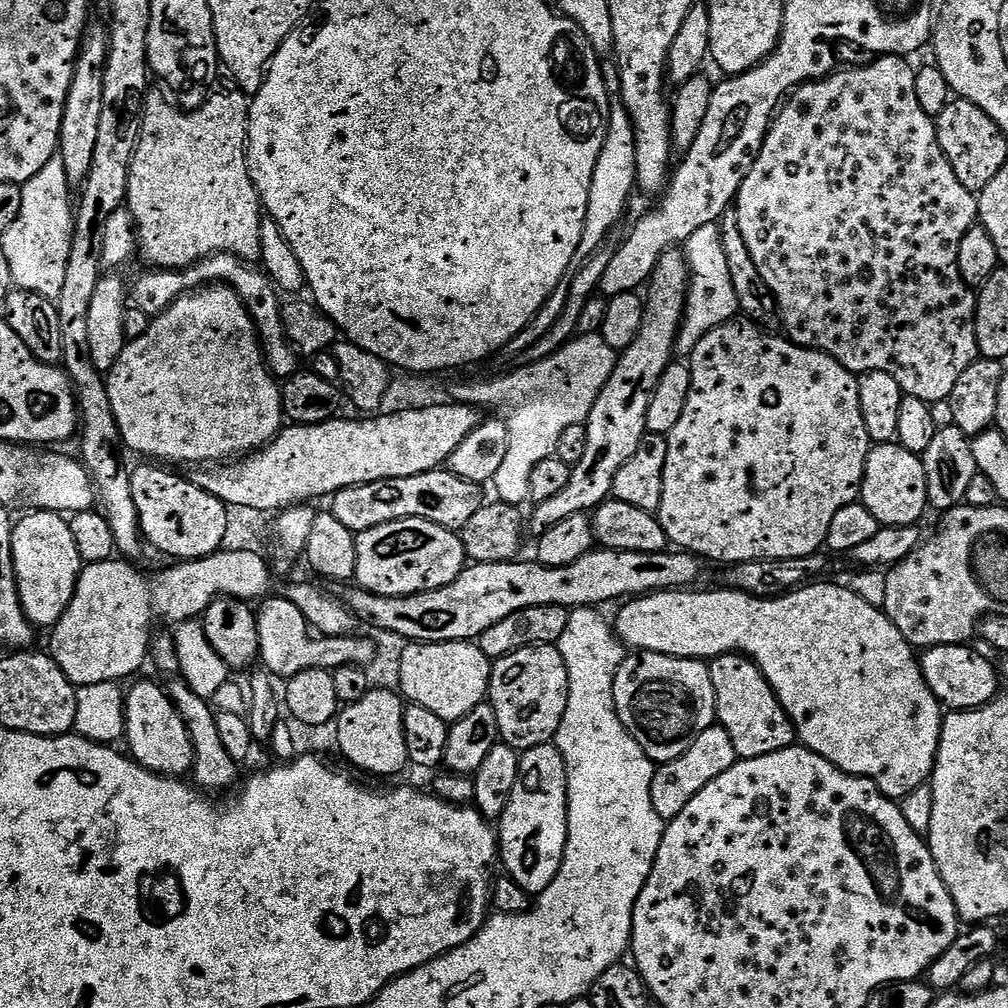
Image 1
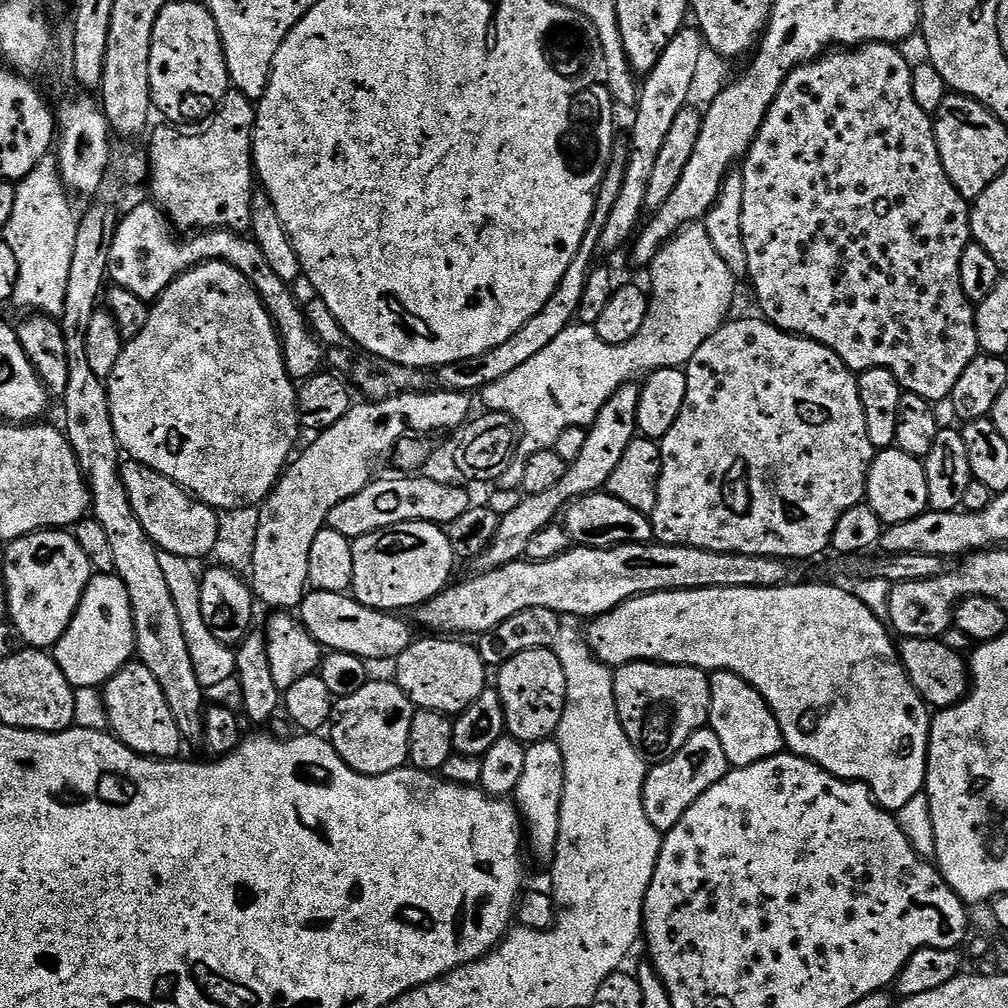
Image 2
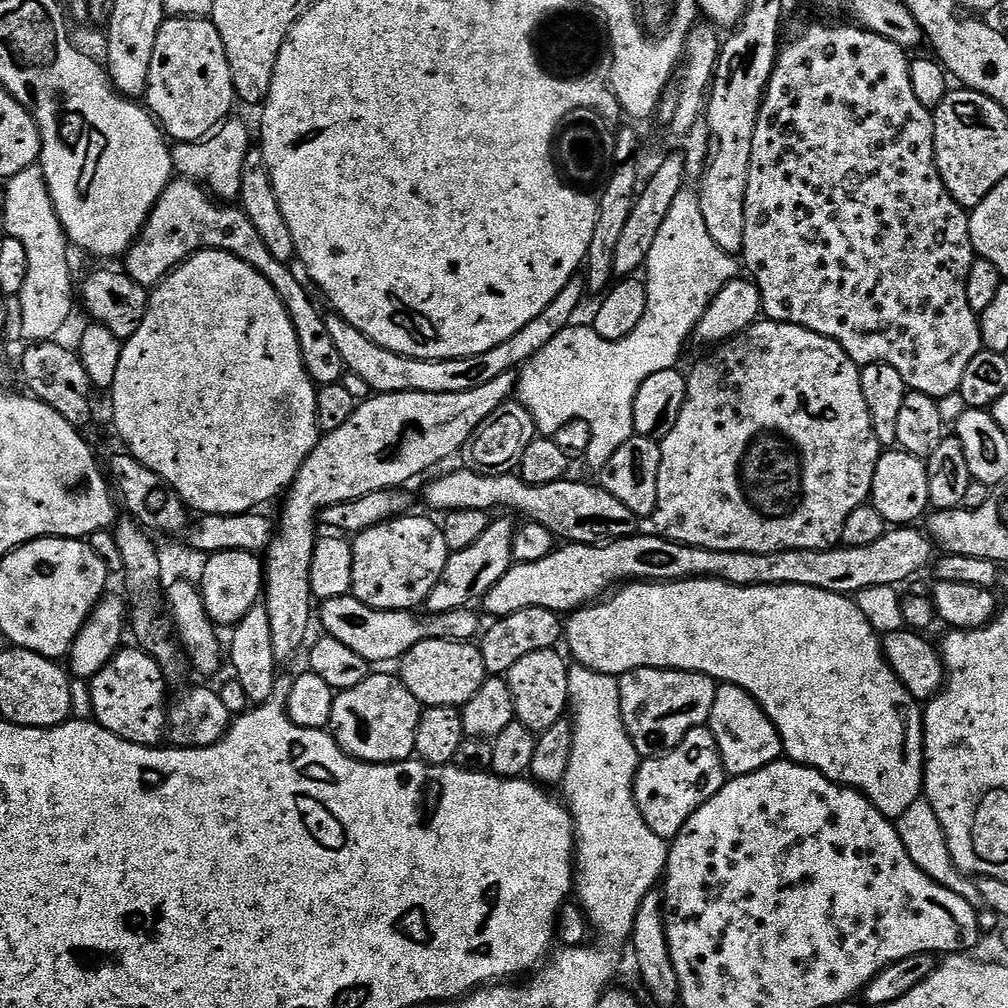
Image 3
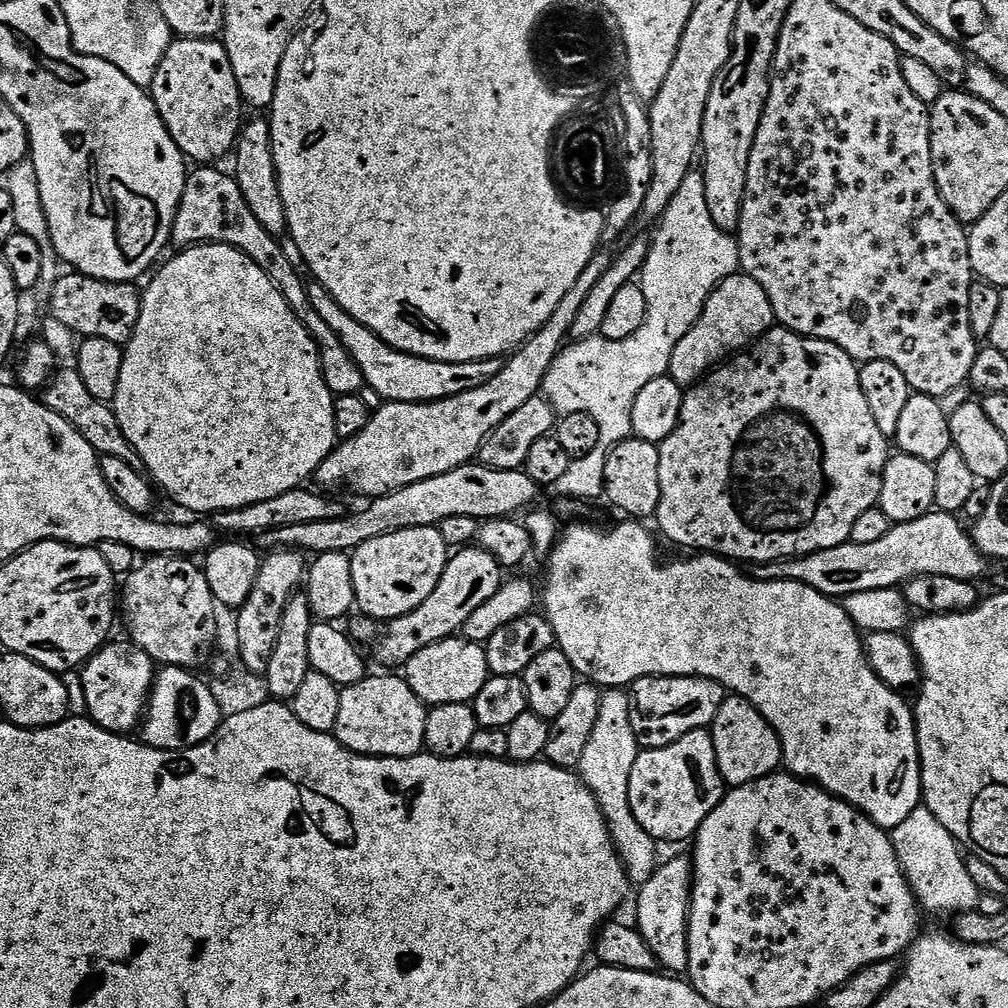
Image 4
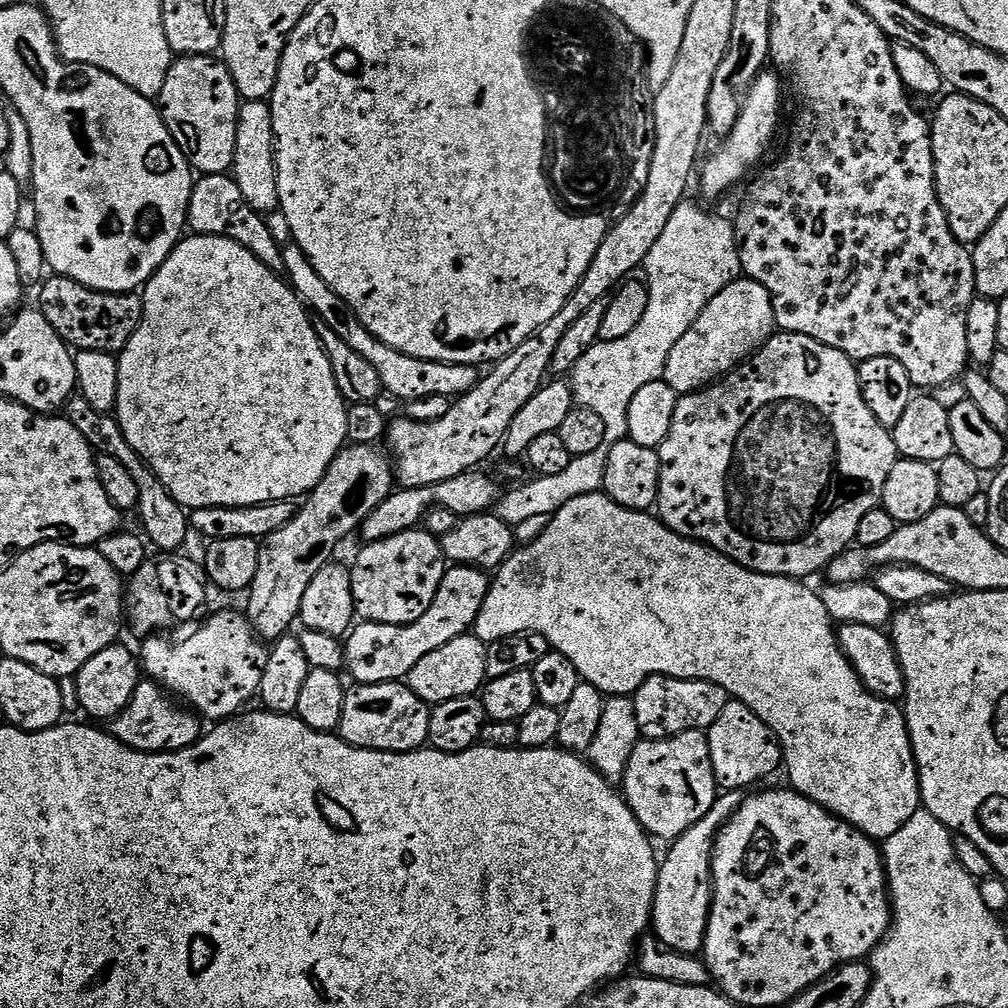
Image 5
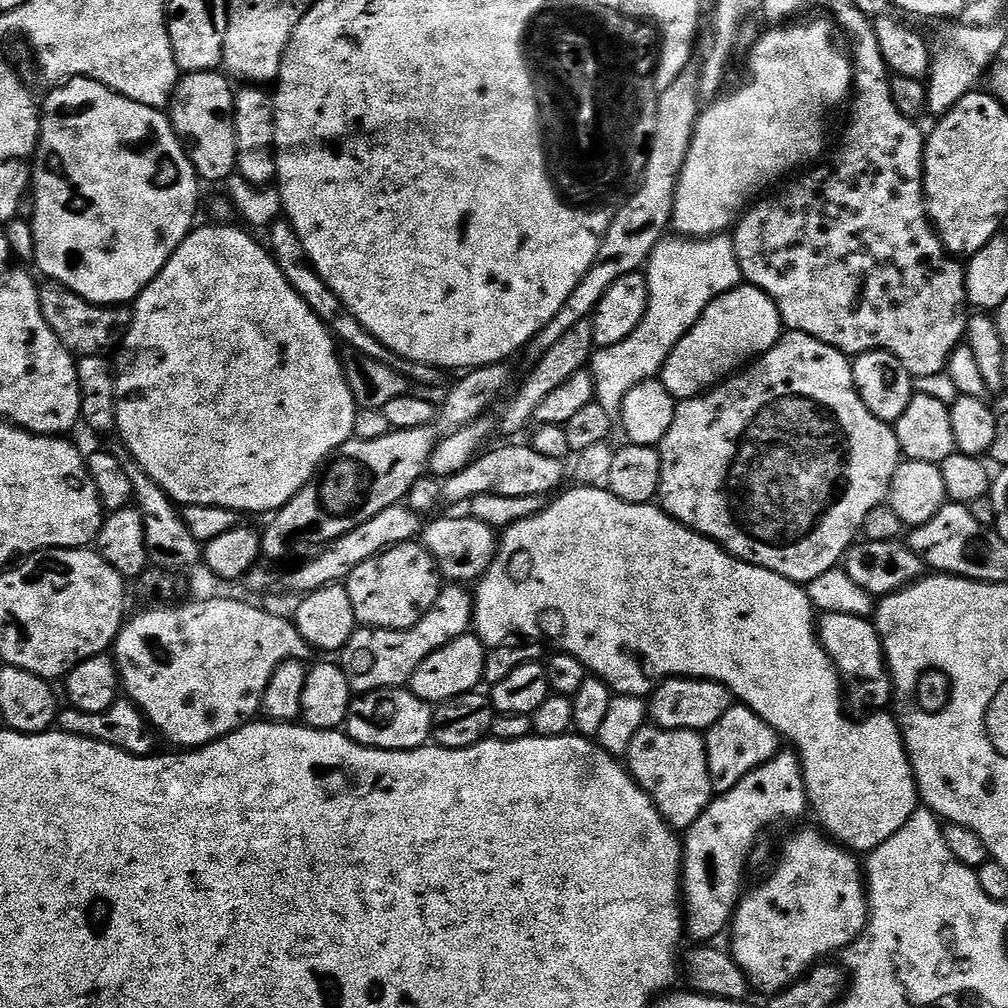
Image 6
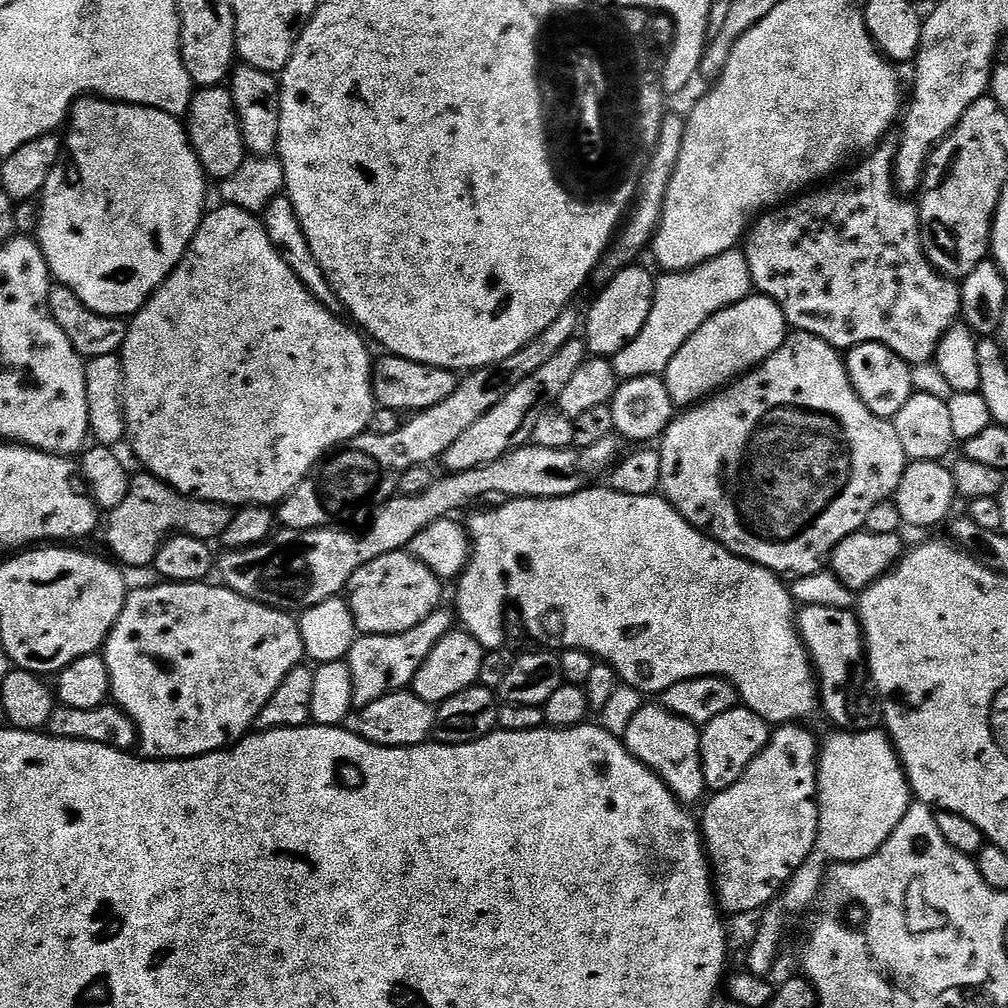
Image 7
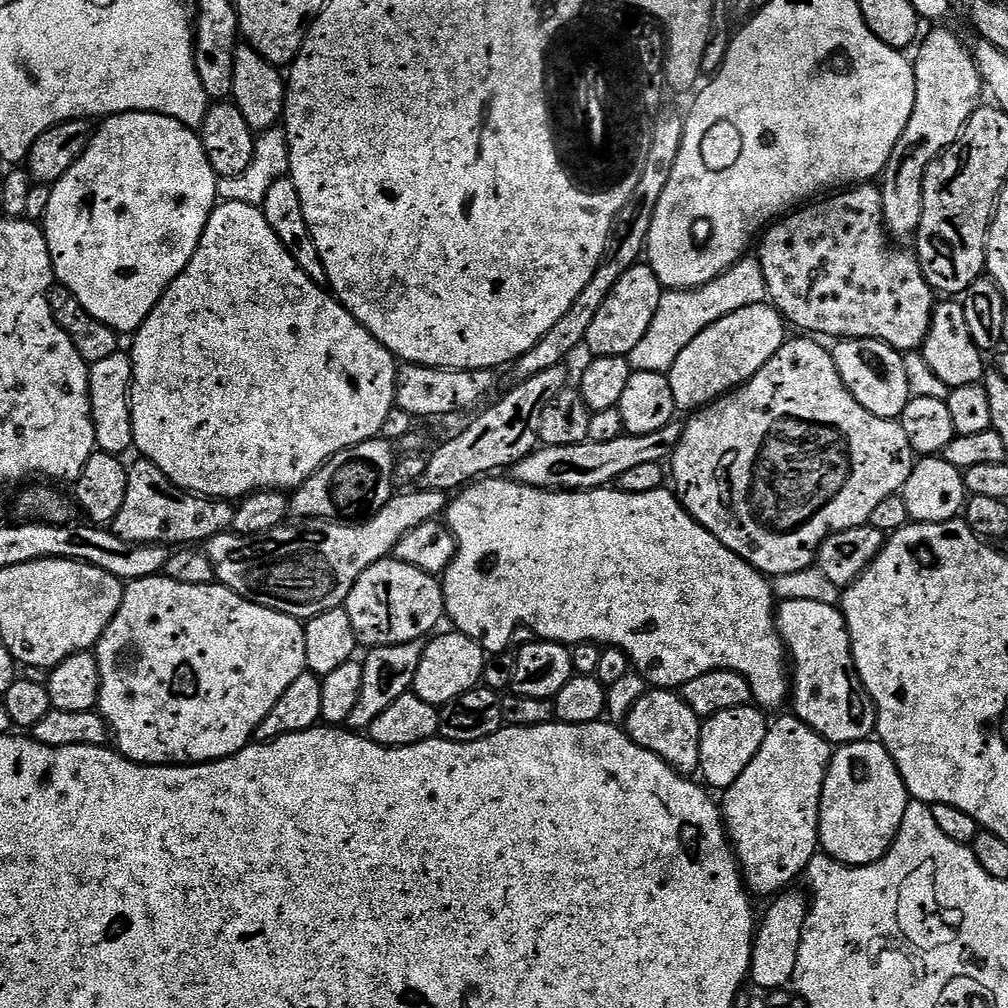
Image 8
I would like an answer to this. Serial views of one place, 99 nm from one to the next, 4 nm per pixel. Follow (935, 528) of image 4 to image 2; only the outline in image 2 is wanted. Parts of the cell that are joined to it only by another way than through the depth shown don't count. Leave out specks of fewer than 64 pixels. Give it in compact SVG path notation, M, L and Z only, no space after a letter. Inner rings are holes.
M626 544L613 548L569 547L567 552L552 560L517 562L476 574L473 580L453 583L434 598L420 604L414 616L434 634L464 634L460 632L491 632L510 614L531 608L549 608L561 614L595 618L614 610L619 604L633 600L635 596L649 596L651 592L681 592L682 590L706 590L707 588L778 588L789 583L789 565L774 556L751 556L737 552L715 552L681 544Z

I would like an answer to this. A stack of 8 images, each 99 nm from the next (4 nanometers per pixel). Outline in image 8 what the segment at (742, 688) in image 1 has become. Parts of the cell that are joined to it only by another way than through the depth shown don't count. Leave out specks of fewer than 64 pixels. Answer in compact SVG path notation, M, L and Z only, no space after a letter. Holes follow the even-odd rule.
M738 706L738 710L722 710L722 714L707 717L700 726L699 775L709 789L727 790L742 778L742 770L754 762L754 754L762 750L770 723L769 717L756 706Z

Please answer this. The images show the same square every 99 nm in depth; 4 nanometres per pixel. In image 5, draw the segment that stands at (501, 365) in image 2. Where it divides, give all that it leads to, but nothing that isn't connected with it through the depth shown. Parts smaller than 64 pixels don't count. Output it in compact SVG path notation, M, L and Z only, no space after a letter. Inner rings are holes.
M294 242L285 244L283 249L283 275L296 291L296 295L315 313L318 320L320 315L319 323L323 327L334 330L334 334L338 334L342 342L350 342L353 350L362 354L362 358L366 358L366 362L370 362L370 366L378 370L378 378L387 395L397 396L400 400L428 400L431 396L459 398L465 396L480 381L482 372L475 364L447 364L437 360L423 360L410 354L402 354L402 350L394 350L394 346L386 346L386 342L382 342L374 334L370 334L370 330L366 330L364 323L352 313L346 301L338 298L338 294L334 294L334 290L326 286L322 274L314 270L310 258L306 258L306 254L297 244Z

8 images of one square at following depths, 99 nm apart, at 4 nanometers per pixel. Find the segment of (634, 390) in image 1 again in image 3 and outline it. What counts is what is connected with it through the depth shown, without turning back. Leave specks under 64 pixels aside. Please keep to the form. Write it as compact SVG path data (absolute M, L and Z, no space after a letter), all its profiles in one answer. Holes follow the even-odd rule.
M493 519L488 525L486 534L474 542L467 550L458 550L449 555L446 570L442 570L442 578L430 590L426 601L429 613L439 614L453 612L459 608L468 608L472 603L483 601L484 595L496 585L498 578L508 573L514 561L512 558L512 543L516 537L517 521Z

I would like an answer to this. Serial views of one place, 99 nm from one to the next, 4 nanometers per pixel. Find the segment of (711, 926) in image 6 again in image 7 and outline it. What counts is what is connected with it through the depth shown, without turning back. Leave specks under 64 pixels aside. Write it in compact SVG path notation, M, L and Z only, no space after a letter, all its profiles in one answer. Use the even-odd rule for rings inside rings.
M796 722L779 725L769 735L768 745L760 751L758 758L746 766L742 778L738 778L734 786L715 793L712 801L709 799L703 805L704 851L710 865L716 899L725 913L733 912L740 916L743 912L756 914L765 909L783 892L785 884L814 850L820 817L820 807L816 801L819 761L818 736L816 740L814 733L807 732L804 726Z

